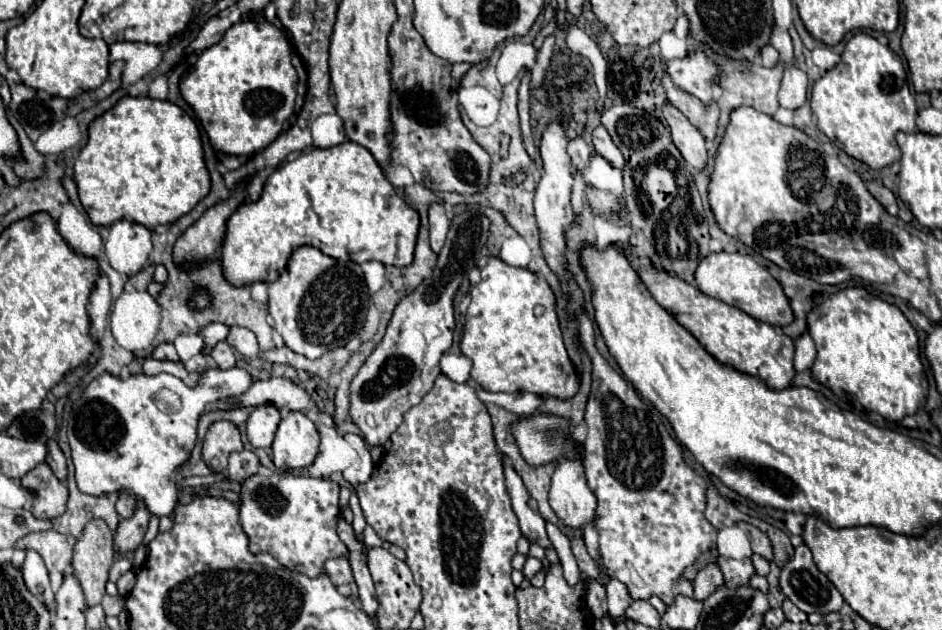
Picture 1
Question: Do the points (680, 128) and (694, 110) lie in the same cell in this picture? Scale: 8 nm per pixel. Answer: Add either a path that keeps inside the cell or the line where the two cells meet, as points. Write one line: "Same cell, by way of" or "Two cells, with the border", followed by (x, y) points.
Two cells, with the border (668, 103), (673, 104), (679, 112), (682, 112), (685, 118), (695, 128), (698, 128), (698, 131), (707, 142)

